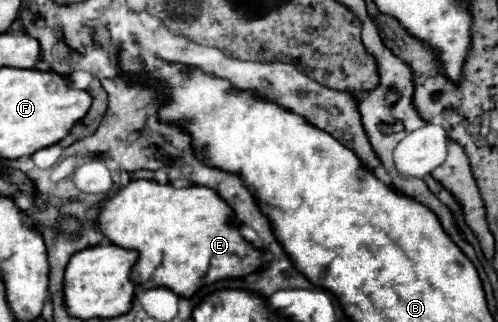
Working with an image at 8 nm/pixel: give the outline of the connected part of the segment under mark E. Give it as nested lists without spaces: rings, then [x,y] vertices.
[[[131,180],[99,208],[97,224],[113,244],[139,252],[131,268],[135,284],[171,288],[177,296],[191,298],[205,284],[241,278],[261,268],[261,252],[243,240],[239,228],[231,224],[231,216],[231,208],[211,188],[175,188],[153,180]]]

